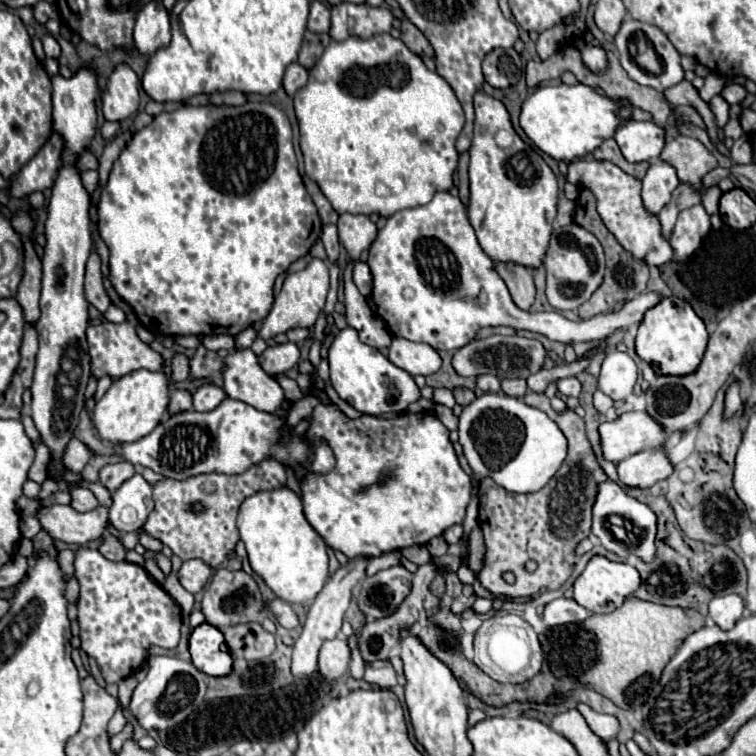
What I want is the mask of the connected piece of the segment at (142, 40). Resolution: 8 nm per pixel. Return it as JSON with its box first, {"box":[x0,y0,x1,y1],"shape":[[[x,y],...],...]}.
{"box":[133,2,171,56],"shape":[[[161,2],[145,4],[137,14],[133,30],[133,44],[137,52],[151,56],[155,54],[155,50],[167,46],[169,40],[171,40],[171,24],[163,4]]]}

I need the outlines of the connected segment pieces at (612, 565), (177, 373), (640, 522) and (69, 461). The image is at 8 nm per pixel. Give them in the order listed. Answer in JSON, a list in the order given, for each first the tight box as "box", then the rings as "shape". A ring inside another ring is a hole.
[{"box":[573,556,641,614],"shape":[[[593,556],[587,564],[587,568],[583,570],[583,574],[575,580],[573,590],[575,590],[575,602],[583,608],[587,608],[589,612],[595,614],[605,614],[605,612],[613,612],[615,608],[619,608],[623,604],[623,600],[633,594],[641,584],[639,572],[627,564],[627,562],[613,562],[607,560],[605,556]]]},{"box":[171,354,189,382],"shape":[[[173,354],[171,368],[173,368],[171,382],[179,382],[179,380],[187,378],[189,376],[189,356],[187,354]]]},{"box":[591,480,657,562],"shape":[[[605,480],[605,482],[599,484],[597,498],[595,498],[595,506],[593,506],[593,526],[591,526],[591,532],[599,538],[599,542],[601,542],[607,550],[615,552],[617,556],[627,556],[629,552],[633,552],[633,554],[637,554],[639,558],[643,558],[645,562],[651,562],[653,556],[655,556],[655,532],[657,532],[657,518],[655,518],[655,514],[653,514],[653,512],[649,510],[649,506],[645,506],[643,502],[627,496],[613,480]],[[611,514],[617,514],[617,516],[621,516],[621,518],[627,518],[629,522],[633,522],[633,526],[637,526],[637,528],[641,530],[639,544],[637,544],[637,546],[631,546],[631,548],[629,548],[625,542],[617,540],[615,534],[613,534],[609,528],[605,528],[605,522],[607,522],[607,518],[609,518]]]},{"box":[63,436,91,474],"shape":[[[73,436],[69,440],[65,452],[63,452],[63,464],[65,464],[65,468],[79,474],[79,472],[83,472],[83,468],[85,468],[85,464],[87,464],[89,458],[91,458],[91,454],[89,454],[87,446]]]}]

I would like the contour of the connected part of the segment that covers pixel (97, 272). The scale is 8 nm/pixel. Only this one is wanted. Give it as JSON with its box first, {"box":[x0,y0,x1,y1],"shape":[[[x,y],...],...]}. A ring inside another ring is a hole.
{"box":[85,248,111,312],"shape":[[[93,248],[91,256],[89,256],[89,260],[87,260],[87,266],[85,266],[85,296],[87,296],[87,302],[89,302],[89,304],[93,304],[93,306],[95,306],[99,312],[105,312],[105,310],[109,308],[109,304],[111,304],[111,300],[109,300],[109,296],[107,296],[105,288],[103,288],[103,276],[101,276],[101,258],[99,258],[99,254],[95,252],[95,248]]]}

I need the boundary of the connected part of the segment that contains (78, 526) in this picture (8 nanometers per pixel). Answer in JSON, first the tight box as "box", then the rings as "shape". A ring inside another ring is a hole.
{"box":[37,504,107,546],"shape":[[[51,504],[37,510],[37,520],[41,530],[45,530],[53,540],[83,546],[85,542],[101,538],[107,524],[107,508],[99,506],[79,514],[71,506]]]}

